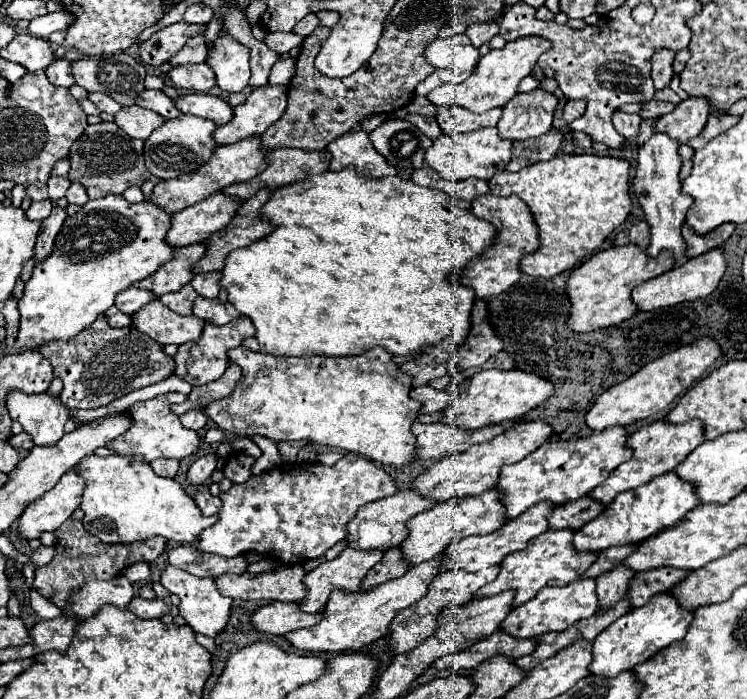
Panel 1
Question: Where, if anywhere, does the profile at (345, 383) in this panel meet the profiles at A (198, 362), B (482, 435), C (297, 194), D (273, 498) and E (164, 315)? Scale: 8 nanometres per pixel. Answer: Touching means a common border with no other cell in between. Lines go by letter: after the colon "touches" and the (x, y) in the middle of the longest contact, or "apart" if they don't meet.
A: touches (229, 349)
B: touches (415, 440)
C: touches (328, 356)
D: touches (364, 457)
E: apart

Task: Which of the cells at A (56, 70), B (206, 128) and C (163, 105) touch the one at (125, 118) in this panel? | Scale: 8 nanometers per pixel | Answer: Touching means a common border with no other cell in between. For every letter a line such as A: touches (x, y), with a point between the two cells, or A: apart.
A: apart
B: touches (155, 129)
C: touches (151, 109)

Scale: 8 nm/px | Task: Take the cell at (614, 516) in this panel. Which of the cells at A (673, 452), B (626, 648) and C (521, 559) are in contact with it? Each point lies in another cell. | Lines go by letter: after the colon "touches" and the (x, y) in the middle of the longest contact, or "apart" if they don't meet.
A: touches (637, 487)
B: apart
C: touches (577, 549)

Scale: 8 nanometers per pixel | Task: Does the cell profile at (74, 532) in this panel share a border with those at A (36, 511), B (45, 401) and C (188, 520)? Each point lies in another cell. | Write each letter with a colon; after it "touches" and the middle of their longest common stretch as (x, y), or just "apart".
A: touches (61, 523)
B: apart
C: touches (110, 542)

